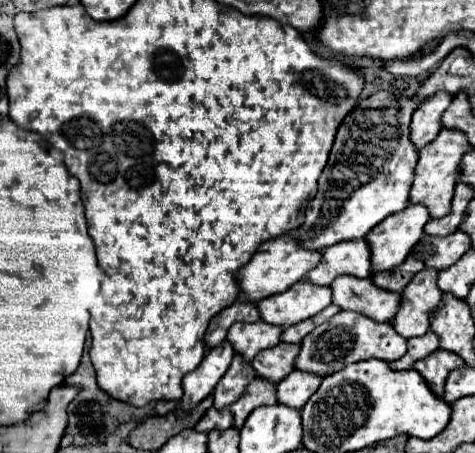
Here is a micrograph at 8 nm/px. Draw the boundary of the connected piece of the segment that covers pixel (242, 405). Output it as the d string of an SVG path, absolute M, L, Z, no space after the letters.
M256 378L252 380L244 394L240 396L240 400L236 400L230 410L232 410L232 416L234 416L234 428L240 430L240 426L246 422L248 414L258 408L258 406L272 406L276 404L276 384L272 382L266 382L262 378Z

